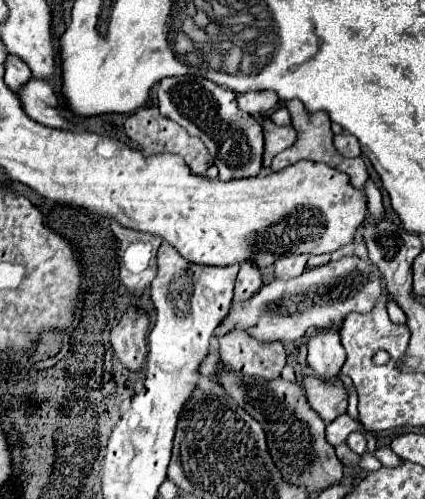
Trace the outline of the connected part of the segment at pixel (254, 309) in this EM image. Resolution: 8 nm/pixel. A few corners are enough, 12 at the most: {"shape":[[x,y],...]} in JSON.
{"shape":[[344,256],[234,302],[214,336],[240,328],[294,342],[340,328],[384,294],[366,260]]}

